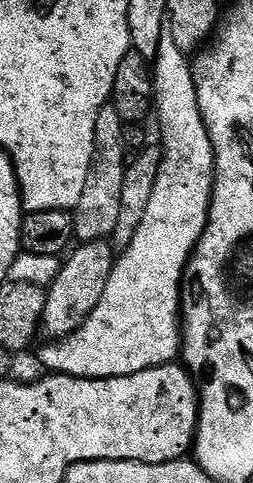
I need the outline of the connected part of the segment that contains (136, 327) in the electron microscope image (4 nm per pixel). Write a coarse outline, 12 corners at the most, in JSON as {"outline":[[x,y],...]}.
{"outline":[[163,23],[163,157],[104,299],[42,353],[49,372],[171,364],[209,221],[214,145],[192,61]]}

